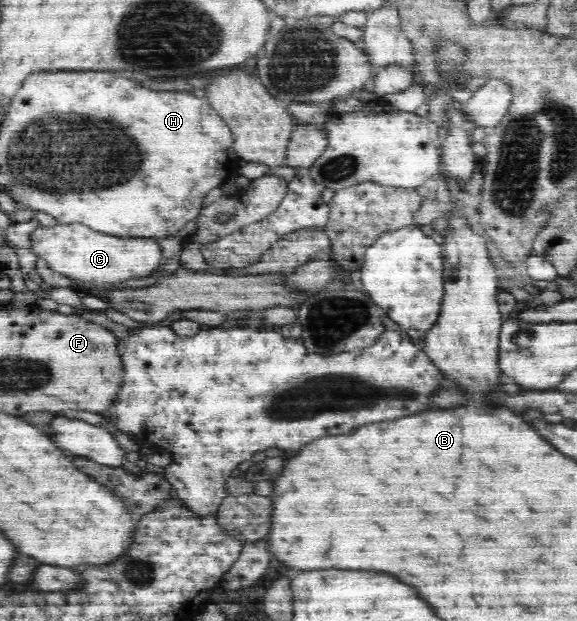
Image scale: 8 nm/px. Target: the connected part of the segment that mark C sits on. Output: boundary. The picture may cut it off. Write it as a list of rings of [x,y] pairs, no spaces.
[[[56,222],[53,226],[36,224],[28,234],[28,249],[42,258],[54,272],[86,283],[121,282],[136,276],[148,276],[159,266],[160,245],[155,237],[118,236],[98,232],[83,222]]]

